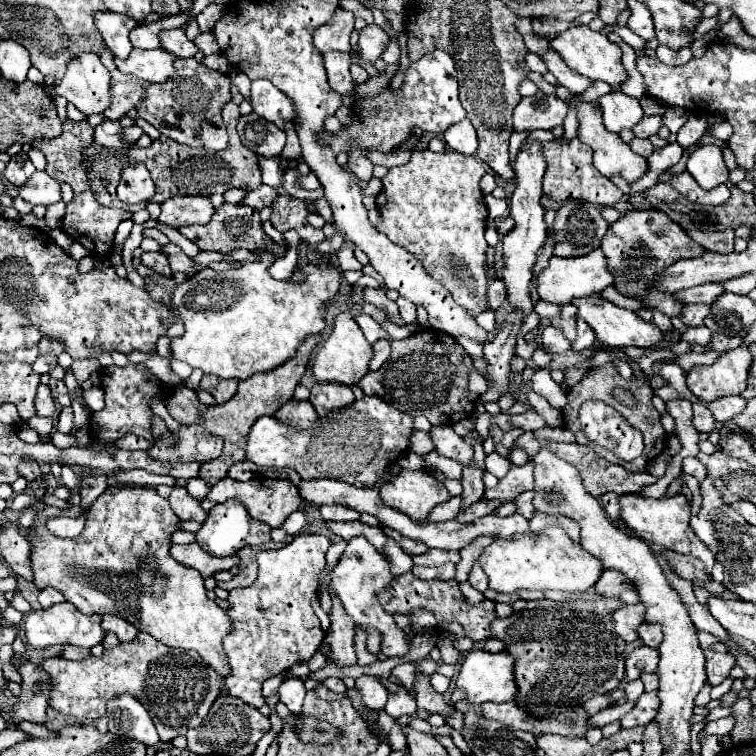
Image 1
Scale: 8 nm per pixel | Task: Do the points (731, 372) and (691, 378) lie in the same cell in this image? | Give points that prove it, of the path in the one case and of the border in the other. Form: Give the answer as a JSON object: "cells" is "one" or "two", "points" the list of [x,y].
{"cells":"one","points":[[711,371]]}

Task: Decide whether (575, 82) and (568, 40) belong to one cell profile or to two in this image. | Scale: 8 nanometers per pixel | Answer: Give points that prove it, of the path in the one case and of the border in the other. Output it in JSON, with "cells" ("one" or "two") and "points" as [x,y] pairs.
{"cells":"two","points":[[550,49],[558,53],[568,67],[571,67],[574,71],[577,71],[580,75],[587,77],[593,82]]}

